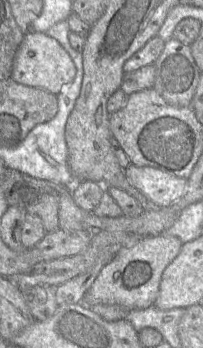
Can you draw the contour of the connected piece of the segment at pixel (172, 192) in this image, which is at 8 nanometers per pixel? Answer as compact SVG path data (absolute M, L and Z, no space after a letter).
M130 164L124 174L157 207L167 207L178 201L186 192L187 179L149 166Z

